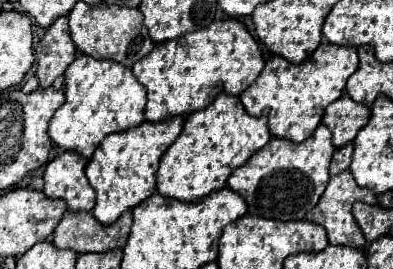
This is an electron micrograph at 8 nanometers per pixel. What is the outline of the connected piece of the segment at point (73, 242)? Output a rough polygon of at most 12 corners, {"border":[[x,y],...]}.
{"border":[[131,211],[101,225],[91,213],[65,213],[53,233],[57,249],[123,249]]}

